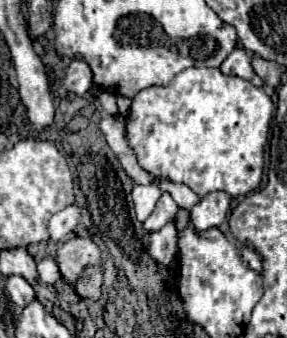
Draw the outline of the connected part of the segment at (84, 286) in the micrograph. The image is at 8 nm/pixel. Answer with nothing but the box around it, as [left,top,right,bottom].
[76,266,102,300]

